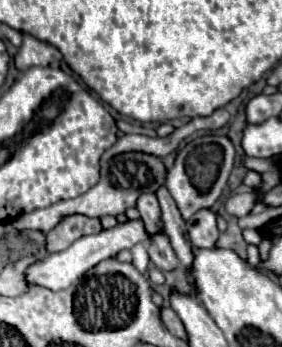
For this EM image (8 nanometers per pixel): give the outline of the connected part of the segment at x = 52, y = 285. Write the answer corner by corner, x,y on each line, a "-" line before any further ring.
129,220
125,224
117,224
111,230
103,230
99,234
91,234
91,236
83,236
83,238
75,240
67,250
49,254
43,260
31,264
25,272
25,280
31,286
41,286
41,288
47,288
47,290
53,290
53,292
63,290
63,288
71,286
75,280
79,280
87,270
91,270
91,266
99,264
101,260
113,258
121,250
129,250
137,242
147,244
147,234
145,234
145,228
143,228
141,220

